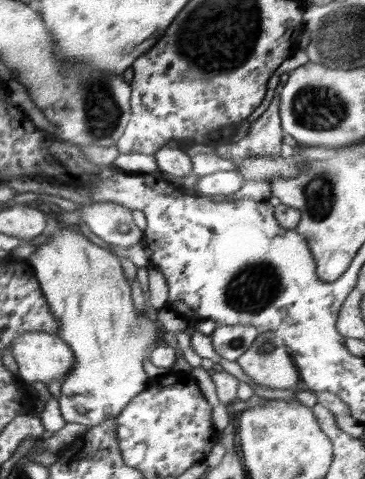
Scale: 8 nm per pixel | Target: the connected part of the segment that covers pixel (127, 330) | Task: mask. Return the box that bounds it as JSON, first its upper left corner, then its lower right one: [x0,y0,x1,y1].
[28,226,162,428]

